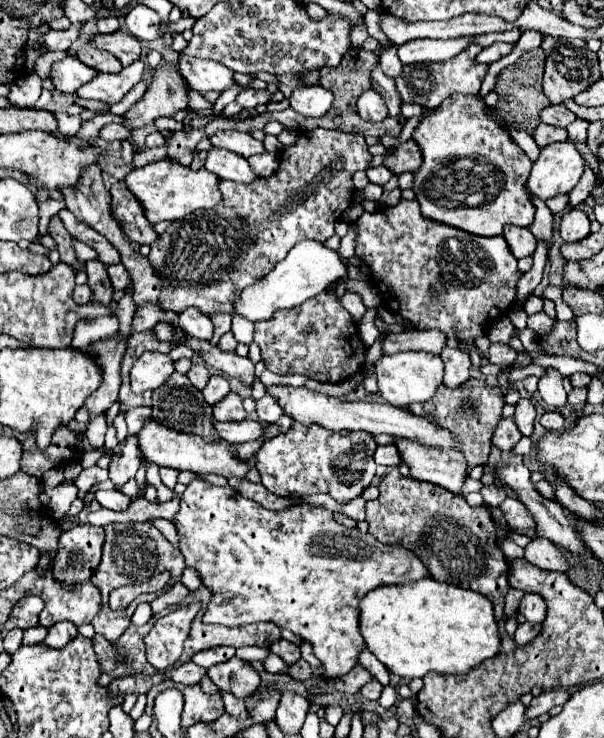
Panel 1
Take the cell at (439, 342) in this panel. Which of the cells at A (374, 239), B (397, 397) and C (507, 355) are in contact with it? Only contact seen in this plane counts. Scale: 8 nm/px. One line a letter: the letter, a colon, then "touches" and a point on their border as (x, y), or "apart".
A: touches (435, 328)
B: touches (412, 350)
C: apart

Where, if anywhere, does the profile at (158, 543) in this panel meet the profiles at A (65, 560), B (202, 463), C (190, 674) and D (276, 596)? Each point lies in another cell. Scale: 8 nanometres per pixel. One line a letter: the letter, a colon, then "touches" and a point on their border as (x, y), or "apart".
A: touches (102, 553)
B: apart
C: apart
D: touches (181, 555)

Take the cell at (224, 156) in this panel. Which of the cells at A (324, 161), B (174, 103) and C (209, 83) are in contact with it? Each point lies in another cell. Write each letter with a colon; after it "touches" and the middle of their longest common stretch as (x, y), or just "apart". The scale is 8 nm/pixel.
A: touches (237, 182)
B: apart
C: apart

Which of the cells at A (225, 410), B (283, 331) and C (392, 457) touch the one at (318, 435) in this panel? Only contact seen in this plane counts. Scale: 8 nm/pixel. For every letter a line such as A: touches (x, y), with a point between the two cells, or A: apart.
A: apart
B: apart
C: touches (373, 456)

